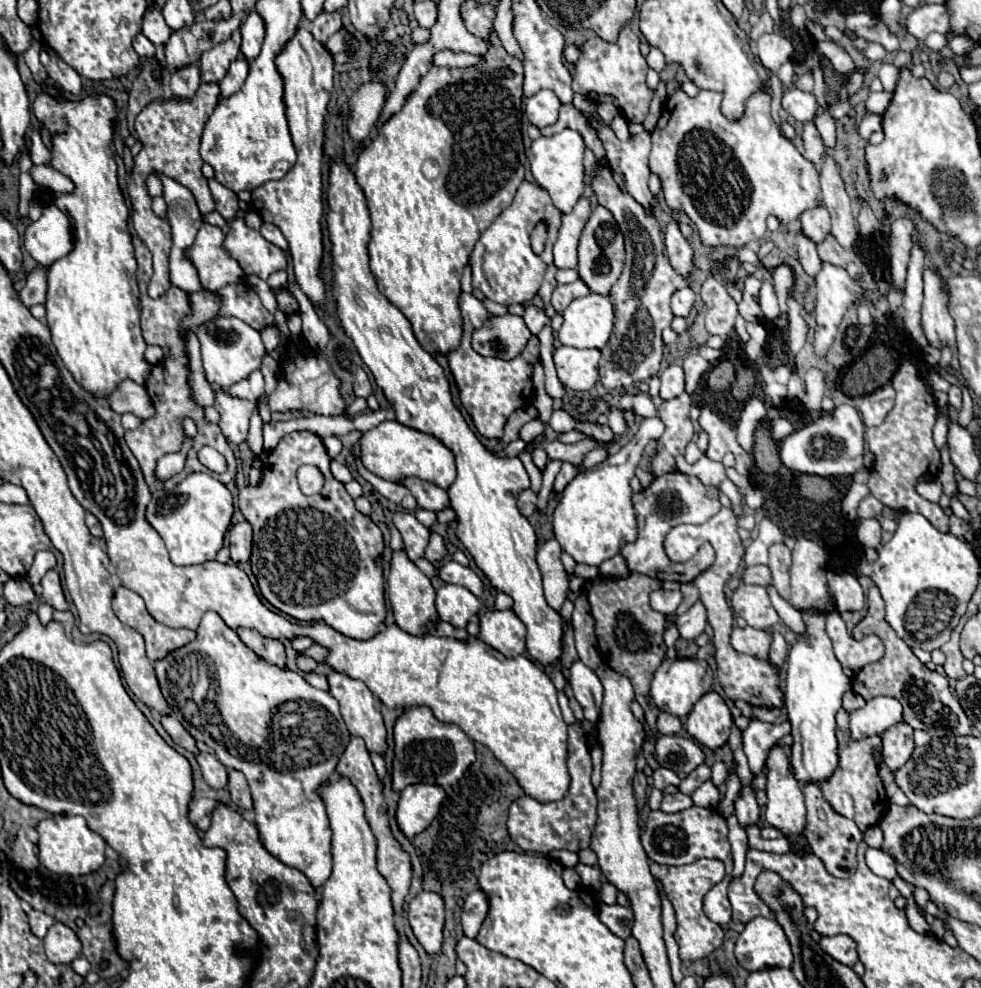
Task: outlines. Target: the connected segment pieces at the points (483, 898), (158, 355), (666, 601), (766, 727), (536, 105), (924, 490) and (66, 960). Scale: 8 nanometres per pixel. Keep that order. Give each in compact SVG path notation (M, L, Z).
M475 890L465 898L465 906L463 906L463 916L461 916L461 924L463 924L463 932L469 938L475 938L481 922L487 916L487 894L483 890Z
M149 346L147 352L145 352L145 358L147 358L147 362L151 362L151 364L161 362L165 356L167 356L167 348L161 348L161 346Z
M655 590L651 592L651 598L649 598L649 604L651 608L655 608L657 612L661 614L675 614L677 606L681 604L681 592L675 590L675 592L667 592L667 590Z
M751 720L749 728L743 732L743 752L749 760L751 772L757 776L767 760L767 752L775 746L779 738L783 738L789 730L789 724L767 724L759 720Z
M539 90L535 96L531 96L526 102L525 115L533 126L543 128L557 122L561 102L551 90Z
M931 480L931 482L923 482L917 486L917 492L927 498L929 502L939 502L941 494L943 494L943 488L941 488L941 482L939 480Z
M55 922L43 938L45 954L55 964L71 964L81 954L81 940L61 922Z

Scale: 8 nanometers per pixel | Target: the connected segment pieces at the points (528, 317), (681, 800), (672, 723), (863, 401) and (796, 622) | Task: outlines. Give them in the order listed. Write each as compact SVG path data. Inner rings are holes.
M527 304L527 306L525 306L523 320L525 320L527 328L531 330L531 334L539 334L539 330L551 322L549 316L545 314L545 310L539 308L539 306L533 306L533 304Z
M675 792L675 794L665 794L663 802L661 802L661 810L663 812L679 812L693 806L691 796L683 794L683 792Z
M661 712L657 720L657 730L659 734L677 734L681 730L681 720L677 716Z
M887 384L867 396L861 396L857 404L859 404L857 408L861 410L865 426L879 426L895 404L895 390L891 384Z
M769 586L767 588L767 592L769 592L769 596L771 596L771 602L773 602L773 606L775 606L775 610L777 610L777 614L781 616L781 620L797 634L797 636L803 636L805 632L807 632L807 624L803 622L803 616L801 616L801 612L799 610L795 610L787 600L783 600L777 592L775 592L775 588L773 586Z

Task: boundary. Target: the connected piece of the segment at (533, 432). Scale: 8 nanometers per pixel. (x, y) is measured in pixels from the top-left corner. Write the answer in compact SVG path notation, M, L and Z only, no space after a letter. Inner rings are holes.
M541 418L529 420L529 422L519 430L519 438L525 440L525 442L529 442L529 440L533 440L535 436L539 436L545 428L547 428L547 422L543 422Z

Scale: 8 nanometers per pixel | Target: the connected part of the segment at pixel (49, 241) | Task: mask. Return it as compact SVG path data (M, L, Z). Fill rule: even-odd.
M47 204L43 216L31 222L25 232L25 250L41 266L51 266L55 260L67 256L73 248L73 230L69 218L55 206Z

